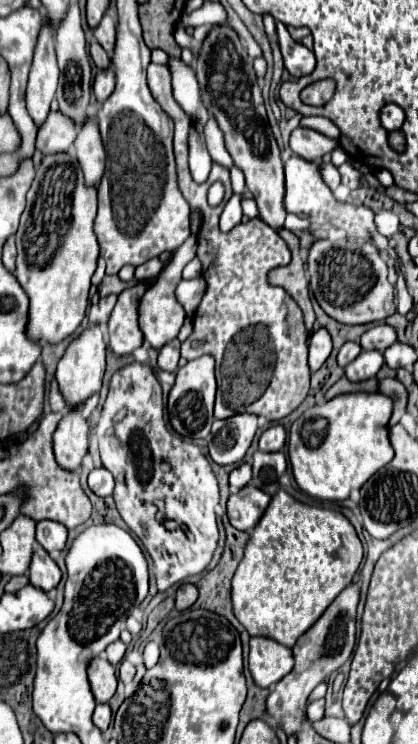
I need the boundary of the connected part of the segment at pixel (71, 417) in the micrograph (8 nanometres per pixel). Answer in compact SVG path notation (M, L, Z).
M82 404L80 408L70 408L56 432L54 432L54 454L56 462L66 470L78 470L84 454L88 452L88 420L82 416Z

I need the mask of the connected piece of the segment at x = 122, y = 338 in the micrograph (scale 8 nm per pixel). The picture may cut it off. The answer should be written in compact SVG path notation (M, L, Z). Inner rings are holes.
M144 282L118 294L118 302L108 320L108 344L116 356L130 356L142 346L144 336L138 328L138 300L148 290Z

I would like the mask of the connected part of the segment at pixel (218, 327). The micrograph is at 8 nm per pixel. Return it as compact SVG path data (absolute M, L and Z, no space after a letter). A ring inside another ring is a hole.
M150 64L148 66L148 86L152 90L154 100L174 120L174 126L176 126L174 154L176 154L176 164L178 164L180 190L182 190L184 198L188 200L190 208L196 208L202 212L202 226L198 232L196 256L202 262L206 294L198 306L198 316L194 316L192 334L182 344L182 356L186 360L194 360L204 354L214 356L216 358L218 394L226 396L228 402L230 400L252 402L252 404L230 404L228 406L226 400L220 400L218 408L216 408L216 418L228 418L234 412L244 410L244 412L254 412L258 416L264 416L266 420L280 420L280 418L288 416L292 410L296 410L304 402L304 398L308 396L308 390L310 390L308 344L306 344L306 328L304 328L304 320L302 320L302 310L292 300L292 296L288 296L288 292L284 292L284 288L272 286L268 282L268 272L276 266L290 264L292 254L290 254L286 242L278 236L278 232L272 230L266 222L256 220L256 222L248 222L248 224L238 224L228 234L220 232L218 218L220 218L226 202L233 195L230 170L226 166L220 166L218 162L214 162L206 182L198 184L192 180L190 170L188 170L188 132L192 126L192 118L182 110L182 106L172 96L170 70L166 66ZM212 176L218 176L225 186L224 200L218 208L210 208L206 202L206 192L212 184ZM192 340L202 340L204 344L200 348L192 348L190 346ZM230 342L236 342L236 356L230 356L230 362L226 362L224 354L226 354L226 348L230 346Z

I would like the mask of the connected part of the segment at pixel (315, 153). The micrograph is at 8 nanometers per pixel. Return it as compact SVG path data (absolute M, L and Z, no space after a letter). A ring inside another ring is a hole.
M298 126L290 136L290 148L294 150L294 154L312 162L320 160L326 152L332 152L336 146L338 140L332 140L316 130L302 128L302 126Z

